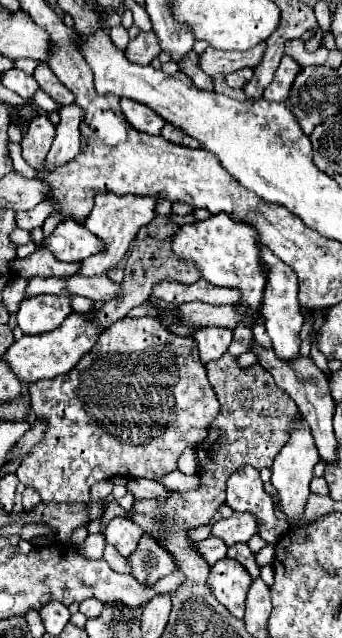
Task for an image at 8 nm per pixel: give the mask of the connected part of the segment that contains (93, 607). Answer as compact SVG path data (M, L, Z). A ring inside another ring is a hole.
M96 598L84 600L84 602L80 604L80 612L84 612L84 616L88 616L88 618L96 618L96 616L100 616L100 612L102 612L102 602L96 600Z

